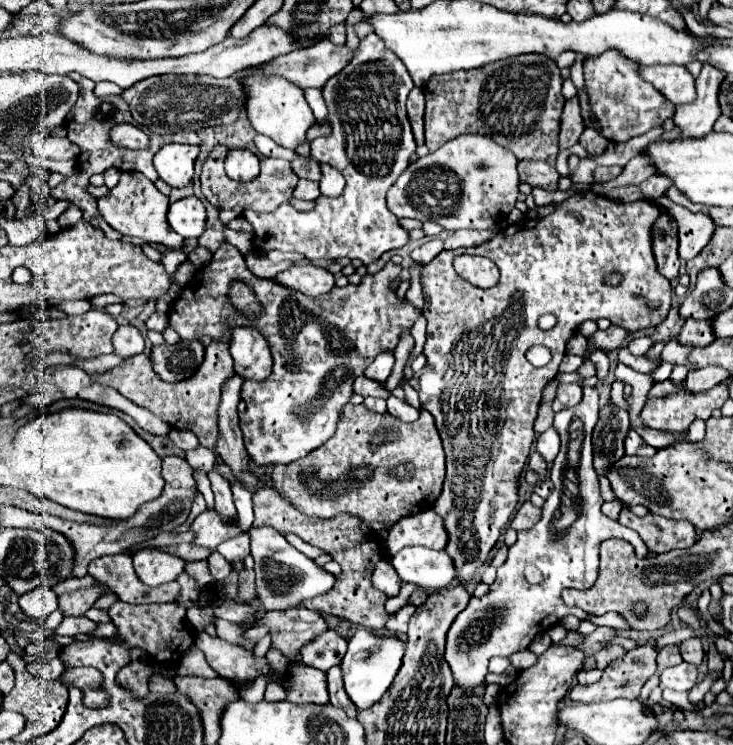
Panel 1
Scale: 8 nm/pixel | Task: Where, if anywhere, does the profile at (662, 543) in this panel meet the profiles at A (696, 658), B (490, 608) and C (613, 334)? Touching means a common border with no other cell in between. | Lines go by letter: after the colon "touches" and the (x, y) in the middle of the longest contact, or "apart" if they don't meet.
A: apart
B: touches (637, 532)
C: apart

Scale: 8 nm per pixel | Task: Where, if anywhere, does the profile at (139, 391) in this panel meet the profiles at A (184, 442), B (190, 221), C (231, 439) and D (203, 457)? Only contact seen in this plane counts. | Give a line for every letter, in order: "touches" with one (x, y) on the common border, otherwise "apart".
A: touches (189, 431)
B: apart
C: touches (218, 411)
D: touches (206, 448)

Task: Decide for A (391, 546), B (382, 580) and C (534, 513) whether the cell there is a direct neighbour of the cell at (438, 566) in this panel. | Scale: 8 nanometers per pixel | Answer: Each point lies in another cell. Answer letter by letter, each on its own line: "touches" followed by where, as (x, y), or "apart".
A: touches (419, 546)
B: touches (395, 570)
C: apart

